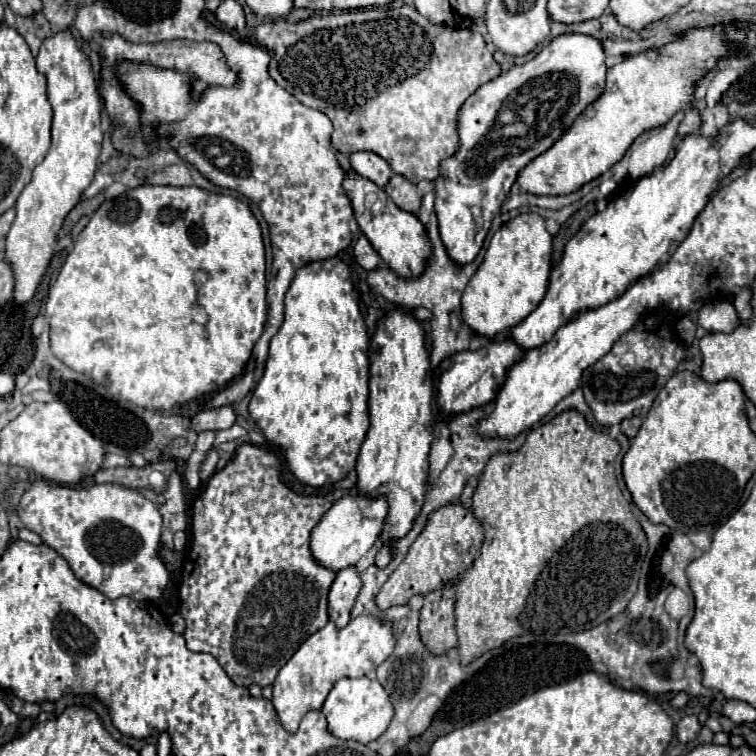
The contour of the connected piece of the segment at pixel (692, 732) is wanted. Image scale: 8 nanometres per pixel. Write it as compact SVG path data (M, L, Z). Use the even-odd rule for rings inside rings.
M685 715L677 725L677 737L681 743L693 741L699 735L699 731L701 731L701 725L695 715Z

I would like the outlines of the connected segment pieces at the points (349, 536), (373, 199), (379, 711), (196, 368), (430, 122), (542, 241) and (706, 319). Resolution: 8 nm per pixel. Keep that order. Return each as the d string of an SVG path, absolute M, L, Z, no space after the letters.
M345 495L331 505L331 509L321 517L321 521L313 527L309 547L315 561L321 567L341 571L345 567L355 565L379 539L381 525L387 515L385 497L361 497L361 495Z
M355 171L349 173L343 187L351 197L351 205L359 227L371 241L373 249L389 265L389 269L399 277L419 277L425 271L425 261L429 261L431 257L431 245L429 245L429 235L425 233L425 227L421 225L417 215L399 209L379 185L359 177Z
M369 677L337 681L331 693L327 695L327 701L321 711L327 717L333 735L337 735L339 739L355 739L359 743L369 743L381 737L393 719L393 705L389 701L389 695L385 693L379 681Z
M139 185L129 189L123 197L105 201L93 215L87 227L75 241L73 251L67 255L57 281L49 289L47 299L49 325L51 325L51 353L61 359L67 367L83 373L99 385L111 387L111 391L133 405L141 405L153 411L167 411L175 405L189 403L201 395L221 389L235 379L251 357L253 345L263 333L267 321L265 301L265 247L261 229L245 201L233 199L231 195L207 193L199 187L171 187L171 185Z
M407 5L399 9L335 11L299 23L263 21L255 29L255 41L259 47L267 47L273 57L271 77L303 105L323 111L333 121L333 147L337 151L373 151L411 183L439 177L441 159L457 151L457 113L461 105L483 83L501 73L481 33L433 25Z
M521 213L501 225L485 251L483 263L469 279L463 293L463 321L485 337L507 333L523 321L545 297L551 271L551 235L545 229L545 219L537 213Z
M721 299L715 303L703 305L697 313L697 321L709 333L715 333L715 331L729 333L737 327L737 311L735 311L731 301Z

